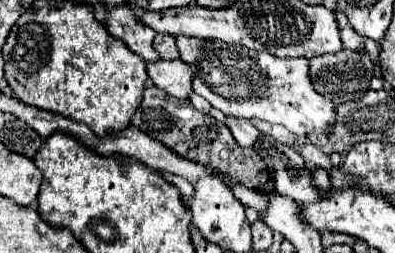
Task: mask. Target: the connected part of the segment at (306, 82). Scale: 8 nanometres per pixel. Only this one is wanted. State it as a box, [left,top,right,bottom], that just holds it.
[177,37,335,135]

